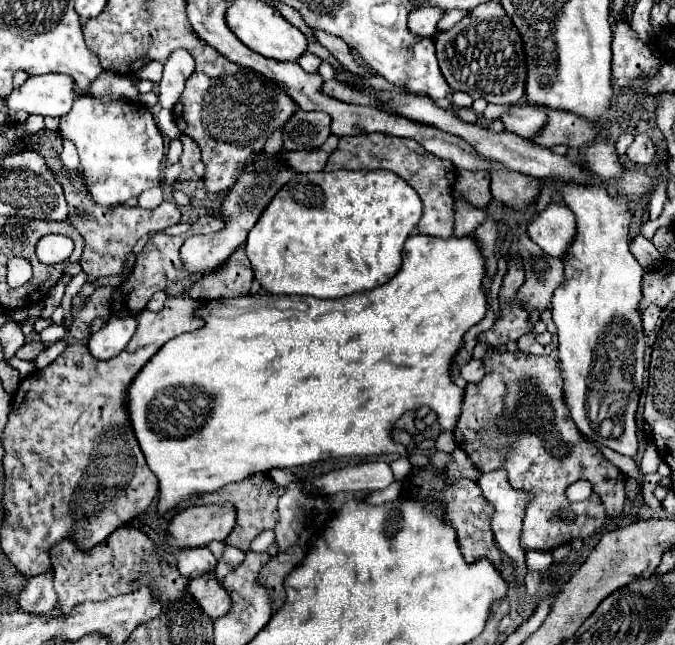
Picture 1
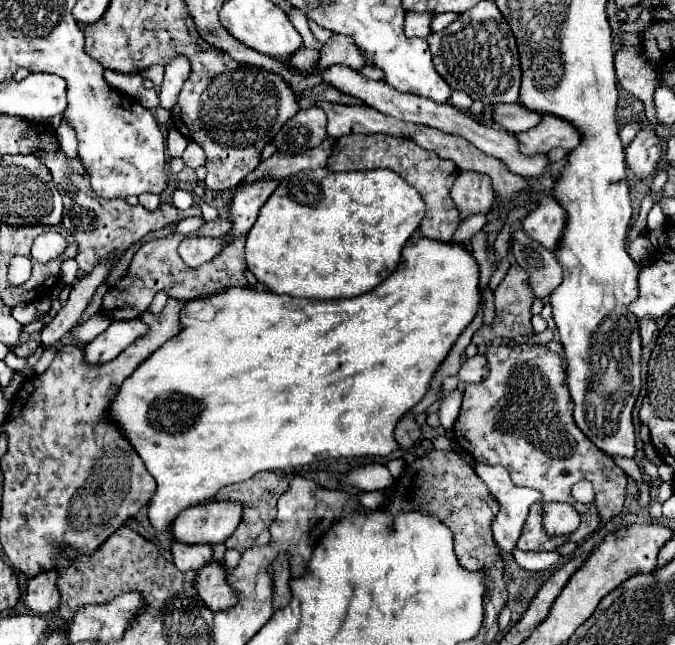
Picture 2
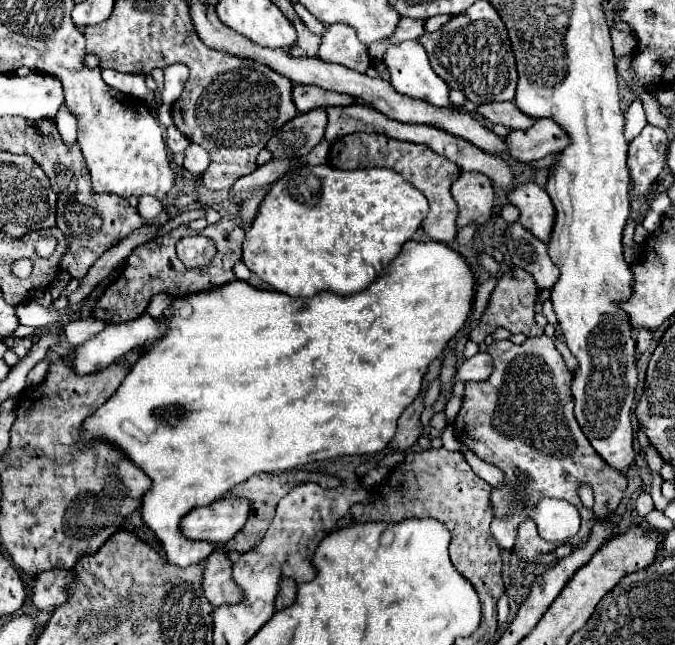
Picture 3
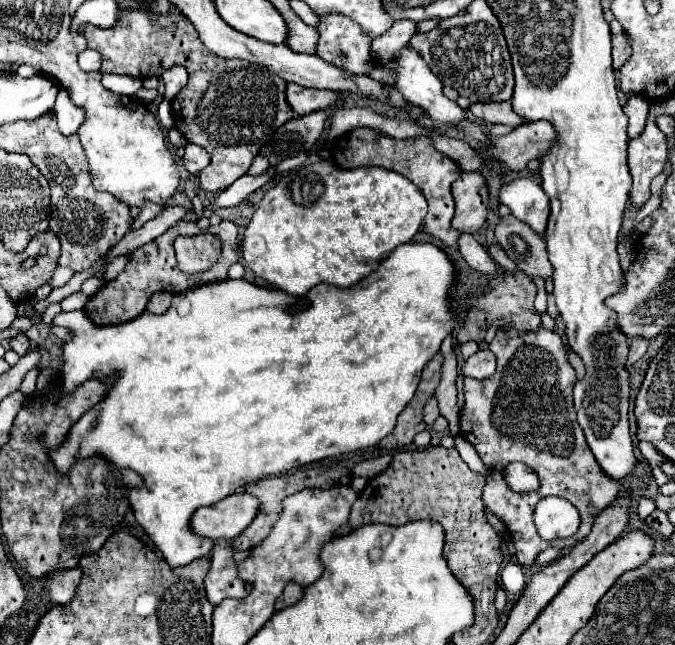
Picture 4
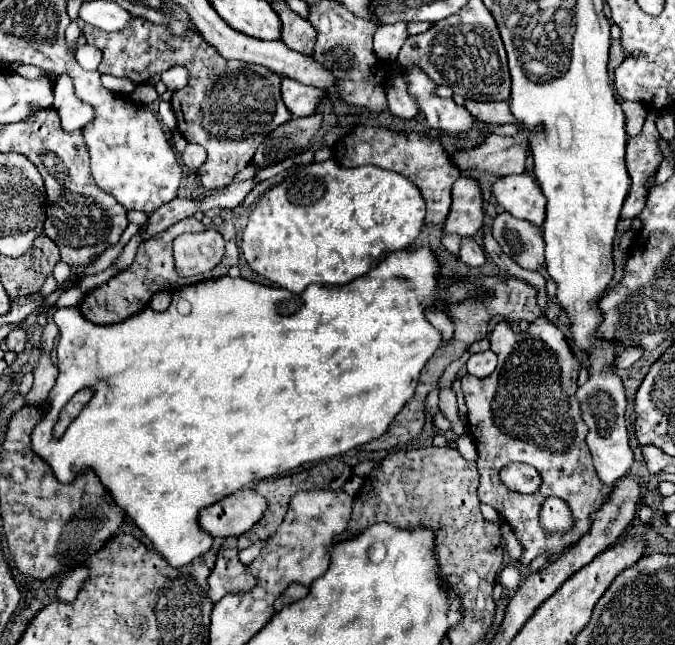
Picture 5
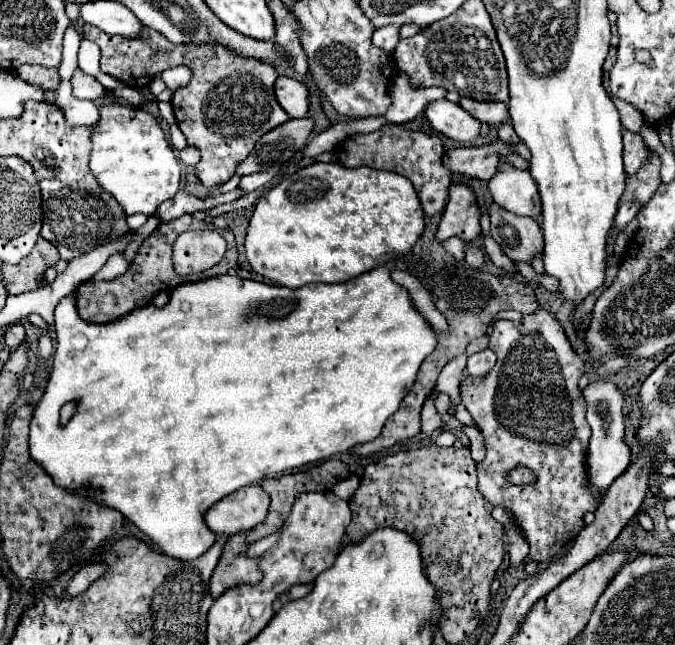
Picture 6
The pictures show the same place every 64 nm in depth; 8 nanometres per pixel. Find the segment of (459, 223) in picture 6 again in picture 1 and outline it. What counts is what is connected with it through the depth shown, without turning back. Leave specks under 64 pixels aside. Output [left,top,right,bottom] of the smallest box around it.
[454,170,490,208]

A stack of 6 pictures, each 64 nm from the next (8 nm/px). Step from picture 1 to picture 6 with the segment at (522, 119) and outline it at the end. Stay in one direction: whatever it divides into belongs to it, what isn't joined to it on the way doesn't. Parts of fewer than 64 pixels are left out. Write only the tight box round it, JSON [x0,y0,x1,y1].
[458,98,508,124]

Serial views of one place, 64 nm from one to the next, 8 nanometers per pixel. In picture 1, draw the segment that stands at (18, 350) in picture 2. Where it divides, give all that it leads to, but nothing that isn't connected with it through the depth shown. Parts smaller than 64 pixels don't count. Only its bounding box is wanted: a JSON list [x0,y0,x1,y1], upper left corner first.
[16,342,44,360]

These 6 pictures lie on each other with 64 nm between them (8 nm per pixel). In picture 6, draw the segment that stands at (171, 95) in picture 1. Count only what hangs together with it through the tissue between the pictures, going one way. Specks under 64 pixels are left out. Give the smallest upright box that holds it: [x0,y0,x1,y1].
[162,66,192,92]

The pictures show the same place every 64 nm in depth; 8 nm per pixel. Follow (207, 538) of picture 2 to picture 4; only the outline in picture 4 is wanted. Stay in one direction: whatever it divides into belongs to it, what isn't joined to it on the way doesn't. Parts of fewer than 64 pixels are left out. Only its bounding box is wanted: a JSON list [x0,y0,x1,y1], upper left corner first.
[192,492,260,540]

